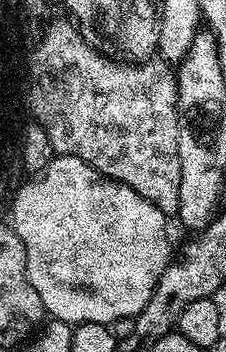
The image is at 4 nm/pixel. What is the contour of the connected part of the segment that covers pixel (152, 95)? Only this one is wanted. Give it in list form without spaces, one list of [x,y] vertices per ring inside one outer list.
[[[57,25],[57,28],[51,29],[50,36],[46,37],[45,45],[42,45],[35,54],[33,60],[34,76],[33,84],[33,102],[30,105],[30,111],[33,114],[33,120],[48,131],[48,139],[52,143],[55,154],[65,155],[67,157],[79,157],[84,159],[92,167],[96,167],[106,177],[111,177],[113,181],[124,183],[132,187],[148,203],[152,203],[161,213],[174,215],[178,212],[178,188],[180,187],[180,163],[178,162],[178,83],[171,66],[161,59],[146,59],[141,63],[123,63],[113,56],[105,57],[102,53],[97,53],[91,46],[89,40],[79,40],[74,34],[74,30],[67,28],[66,25]]]

